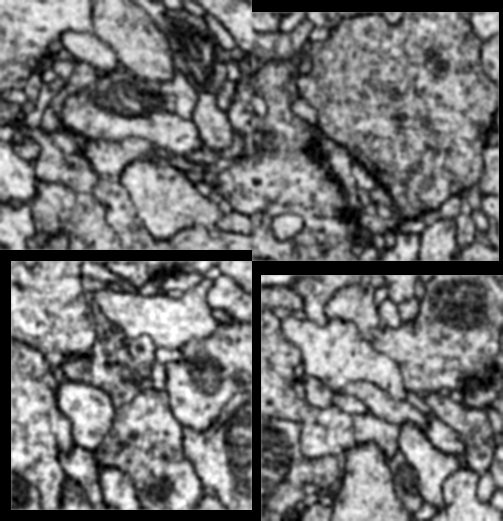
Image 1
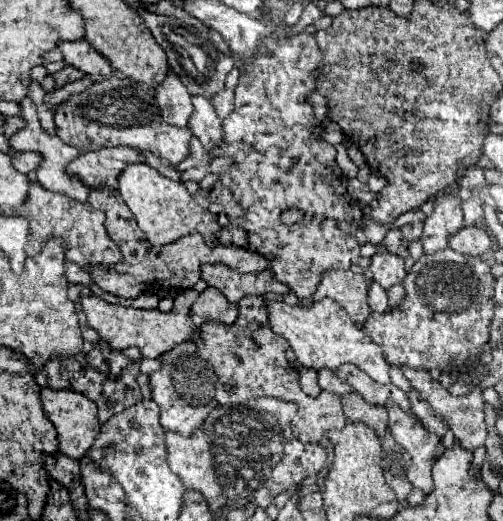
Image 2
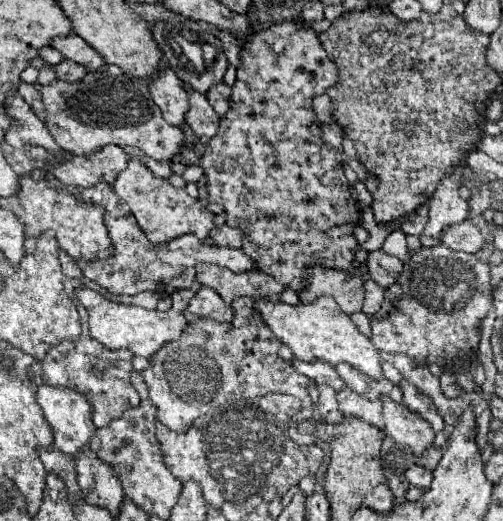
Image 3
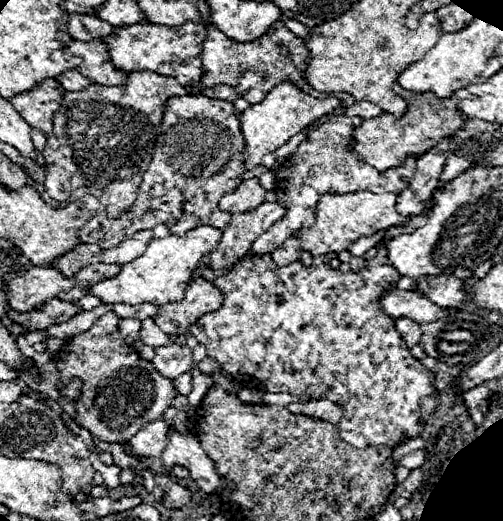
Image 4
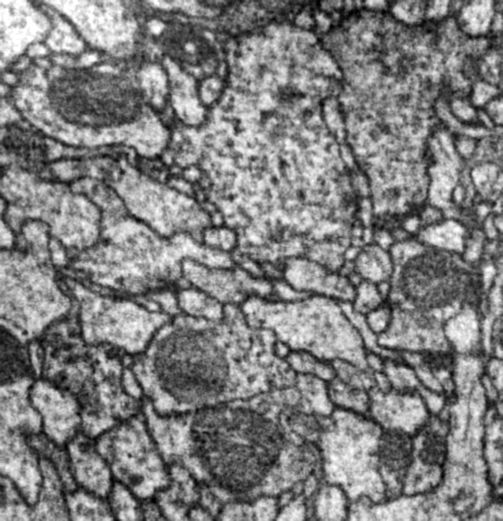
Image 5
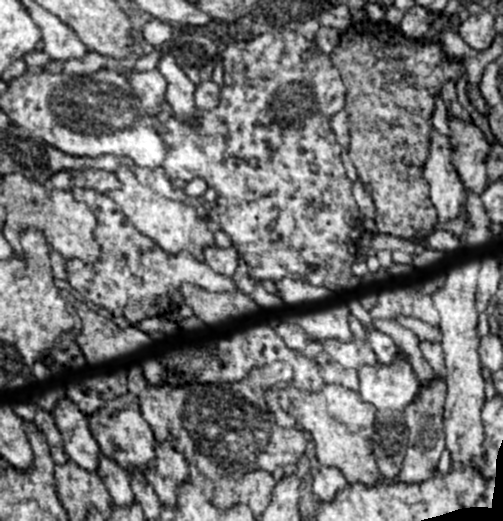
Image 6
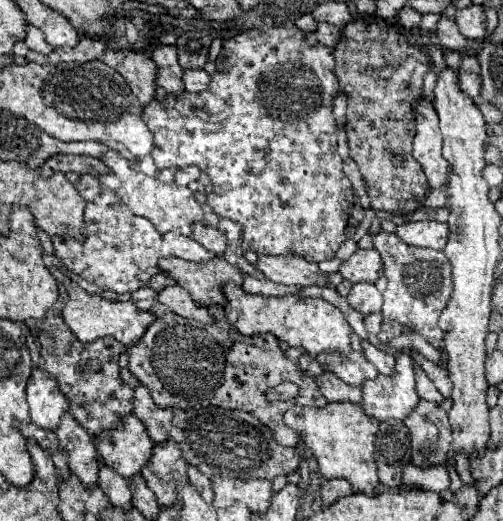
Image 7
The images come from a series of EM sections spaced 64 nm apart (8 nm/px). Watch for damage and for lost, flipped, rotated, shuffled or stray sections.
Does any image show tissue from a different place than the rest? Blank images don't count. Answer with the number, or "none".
none

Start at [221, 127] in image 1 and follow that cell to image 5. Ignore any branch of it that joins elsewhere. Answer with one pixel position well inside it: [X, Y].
[184, 98]

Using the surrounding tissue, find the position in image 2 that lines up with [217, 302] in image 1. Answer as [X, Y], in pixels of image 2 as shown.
[207, 313]

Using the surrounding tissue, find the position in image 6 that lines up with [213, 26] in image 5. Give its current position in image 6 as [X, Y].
[216, 34]

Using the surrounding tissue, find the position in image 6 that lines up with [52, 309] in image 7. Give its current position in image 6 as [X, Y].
[59, 331]

